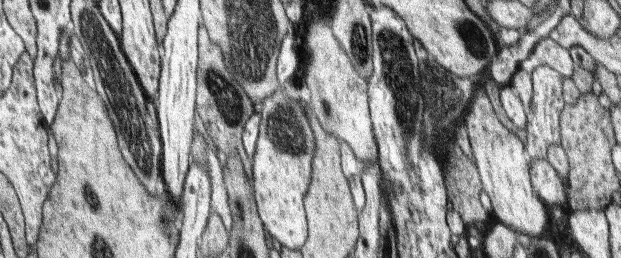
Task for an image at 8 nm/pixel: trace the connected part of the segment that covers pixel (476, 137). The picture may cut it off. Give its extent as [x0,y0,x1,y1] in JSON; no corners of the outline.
[463,86,548,237]

